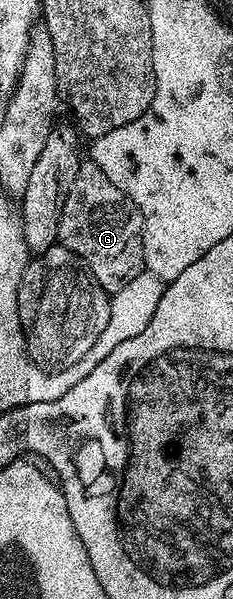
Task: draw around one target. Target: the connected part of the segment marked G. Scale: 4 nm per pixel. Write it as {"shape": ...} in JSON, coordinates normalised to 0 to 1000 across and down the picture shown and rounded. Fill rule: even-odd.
{"shape":[[[382,262],[352,264],[339,289],[322,289],[322,302],[305,302],[305,316],[270,336],[245,406],[339,427],[399,467],[472,489],[528,482],[545,469],[622,451],[614,362],[588,344],[476,309],[459,289]]]}

